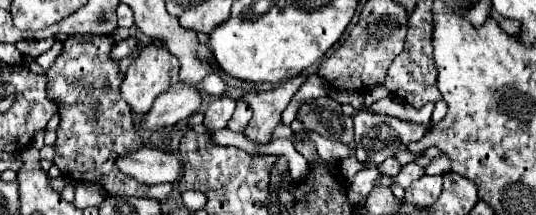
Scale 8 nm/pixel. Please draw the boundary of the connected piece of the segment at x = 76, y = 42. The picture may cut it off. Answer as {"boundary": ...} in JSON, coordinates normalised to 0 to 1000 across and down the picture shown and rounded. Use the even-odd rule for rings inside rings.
{"boundary":[[[132,163],[118,200],[118,237],[106,284],[88,321],[91,395],[88,451],[110,479],[114,581],[106,600],[106,656],[99,674],[99,758],[121,823],[155,833],[166,805],[162,851],[196,870],[203,907],[252,907],[278,926],[312,926],[319,851],[263,860],[252,833],[229,814],[215,767],[215,721],[252,702],[267,674],[244,563],[244,498],[226,460],[222,293],[203,274],[211,181],[203,163]]]}

